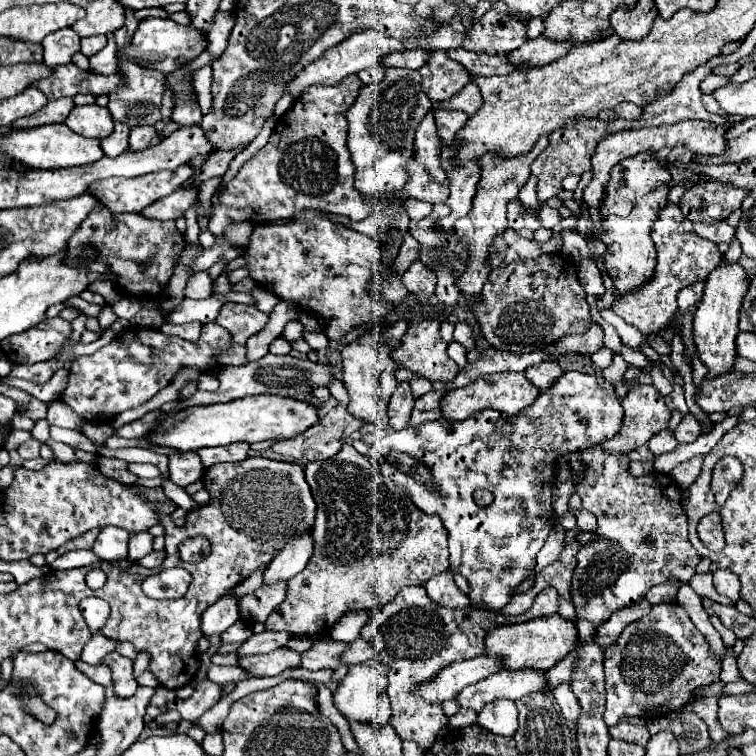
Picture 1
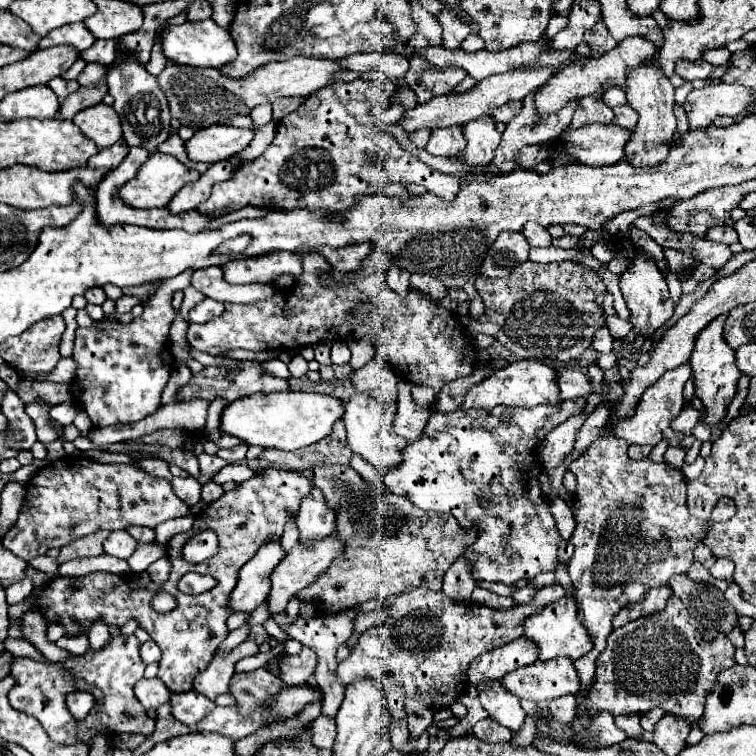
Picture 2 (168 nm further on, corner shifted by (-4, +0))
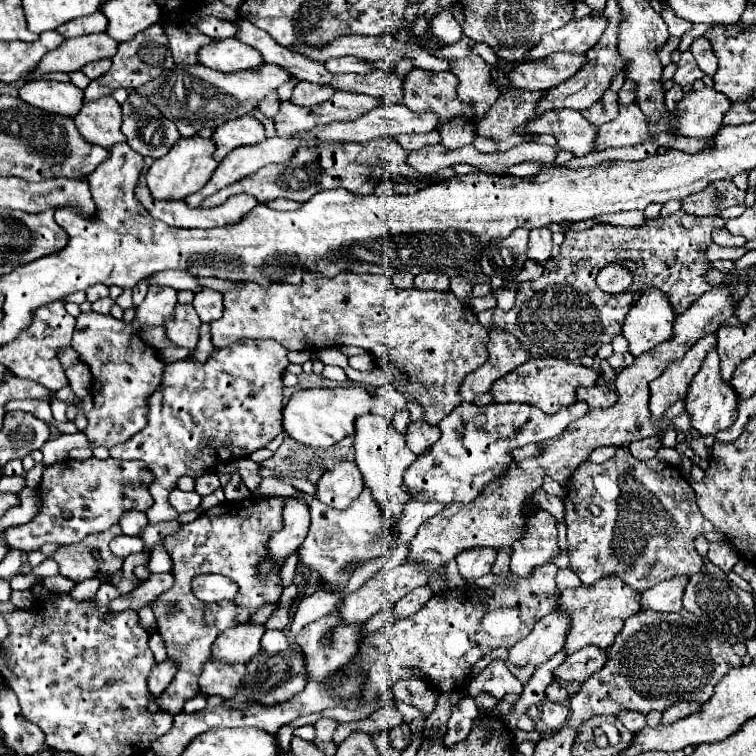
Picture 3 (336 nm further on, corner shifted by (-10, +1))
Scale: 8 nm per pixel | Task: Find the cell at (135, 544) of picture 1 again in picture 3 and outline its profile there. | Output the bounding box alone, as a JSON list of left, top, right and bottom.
[120,511,148,535]

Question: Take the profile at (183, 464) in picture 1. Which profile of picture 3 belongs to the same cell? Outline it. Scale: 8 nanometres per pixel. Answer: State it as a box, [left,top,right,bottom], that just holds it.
[168,487,202,513]

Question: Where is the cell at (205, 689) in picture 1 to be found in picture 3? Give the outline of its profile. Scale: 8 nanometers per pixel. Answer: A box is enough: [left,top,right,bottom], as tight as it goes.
[212,623,264,665]

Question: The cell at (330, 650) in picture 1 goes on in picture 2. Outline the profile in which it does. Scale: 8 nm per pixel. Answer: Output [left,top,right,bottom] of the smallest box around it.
[274,648,316,686]

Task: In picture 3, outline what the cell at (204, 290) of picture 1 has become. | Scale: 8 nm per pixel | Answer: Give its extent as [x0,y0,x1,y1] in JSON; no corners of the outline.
[164,303,202,349]

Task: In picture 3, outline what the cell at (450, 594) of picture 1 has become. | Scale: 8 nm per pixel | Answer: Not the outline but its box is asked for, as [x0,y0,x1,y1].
[456,547,496,581]

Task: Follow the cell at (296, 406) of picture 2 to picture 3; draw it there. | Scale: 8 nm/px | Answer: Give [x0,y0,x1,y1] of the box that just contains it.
[282,387,376,447]

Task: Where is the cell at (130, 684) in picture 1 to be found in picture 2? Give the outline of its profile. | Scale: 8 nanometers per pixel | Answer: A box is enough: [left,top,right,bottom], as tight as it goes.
[8,636,146,746]

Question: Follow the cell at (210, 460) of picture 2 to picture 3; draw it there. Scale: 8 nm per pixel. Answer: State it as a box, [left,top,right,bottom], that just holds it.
[196,473,220,497]

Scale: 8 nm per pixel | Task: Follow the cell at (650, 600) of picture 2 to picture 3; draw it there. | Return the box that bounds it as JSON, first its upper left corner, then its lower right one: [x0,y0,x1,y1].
[640,577,688,611]

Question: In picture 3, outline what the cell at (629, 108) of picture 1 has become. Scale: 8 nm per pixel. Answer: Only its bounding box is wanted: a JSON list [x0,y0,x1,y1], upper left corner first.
[600,103,652,149]

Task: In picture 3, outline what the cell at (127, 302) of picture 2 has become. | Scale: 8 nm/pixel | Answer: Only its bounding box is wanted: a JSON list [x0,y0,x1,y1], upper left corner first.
[146,271,204,293]

